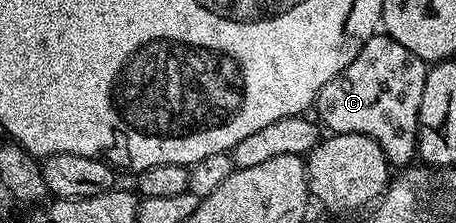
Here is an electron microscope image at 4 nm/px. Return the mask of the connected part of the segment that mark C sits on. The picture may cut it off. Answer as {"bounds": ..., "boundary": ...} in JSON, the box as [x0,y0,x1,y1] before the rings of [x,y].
{"bounds":[315,35,426,166],"boundary":[[[374,35],[363,43],[352,63],[321,88],[315,102],[316,116],[330,134],[367,135],[383,147],[390,166],[408,166],[417,157],[419,103],[423,103],[426,72],[426,61],[407,51],[403,43],[388,35]]]}

